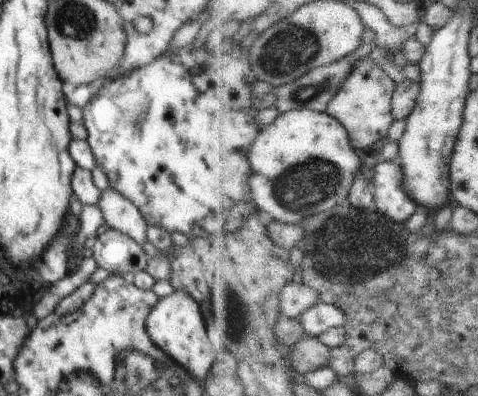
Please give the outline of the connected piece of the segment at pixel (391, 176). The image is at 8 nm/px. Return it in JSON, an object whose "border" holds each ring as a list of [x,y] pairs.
{"border":[[[379,161],[373,184],[376,209],[390,220],[406,224],[418,212],[420,204],[405,189],[405,170],[397,161]]]}

